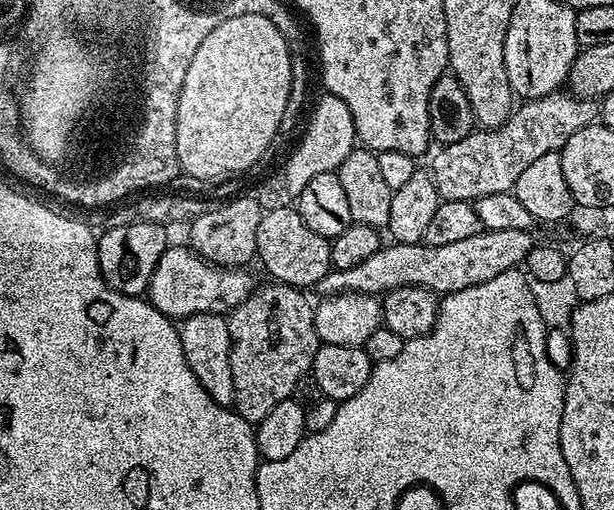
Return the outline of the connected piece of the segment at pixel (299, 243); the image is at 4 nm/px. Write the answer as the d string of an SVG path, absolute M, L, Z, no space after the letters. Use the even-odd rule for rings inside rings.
M293 205L272 208L263 213L260 228L256 228L257 261L271 275L273 281L282 282L286 286L299 288L317 287L320 280L329 274L331 239L320 236L320 232L312 232L308 224L298 215Z

